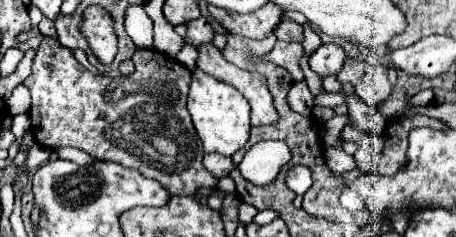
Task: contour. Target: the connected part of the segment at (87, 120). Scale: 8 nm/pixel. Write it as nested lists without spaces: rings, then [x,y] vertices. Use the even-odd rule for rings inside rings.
[[[45,37],[45,43],[37,49],[33,59],[33,73],[25,79],[31,91],[31,127],[35,139],[45,147],[77,147],[101,161],[113,161],[123,167],[141,171],[149,179],[157,179],[173,195],[195,195],[201,187],[215,187],[217,181],[203,167],[203,147],[191,123],[187,111],[187,91],[191,71],[173,57],[153,51],[137,49],[133,55],[135,73],[119,77],[93,75],[73,59],[73,51],[61,47],[53,37]]]

